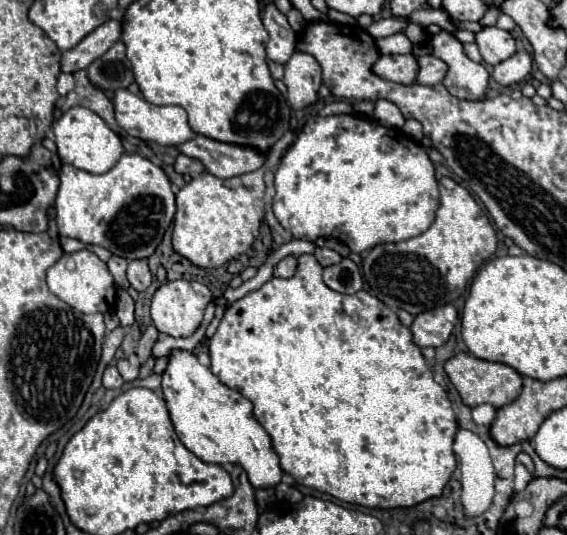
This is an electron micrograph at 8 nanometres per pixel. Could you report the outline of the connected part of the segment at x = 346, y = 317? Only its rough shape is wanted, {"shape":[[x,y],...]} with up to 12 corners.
{"shape":[[301,255],[211,371],[299,485],[439,497],[457,419],[411,331]]}

